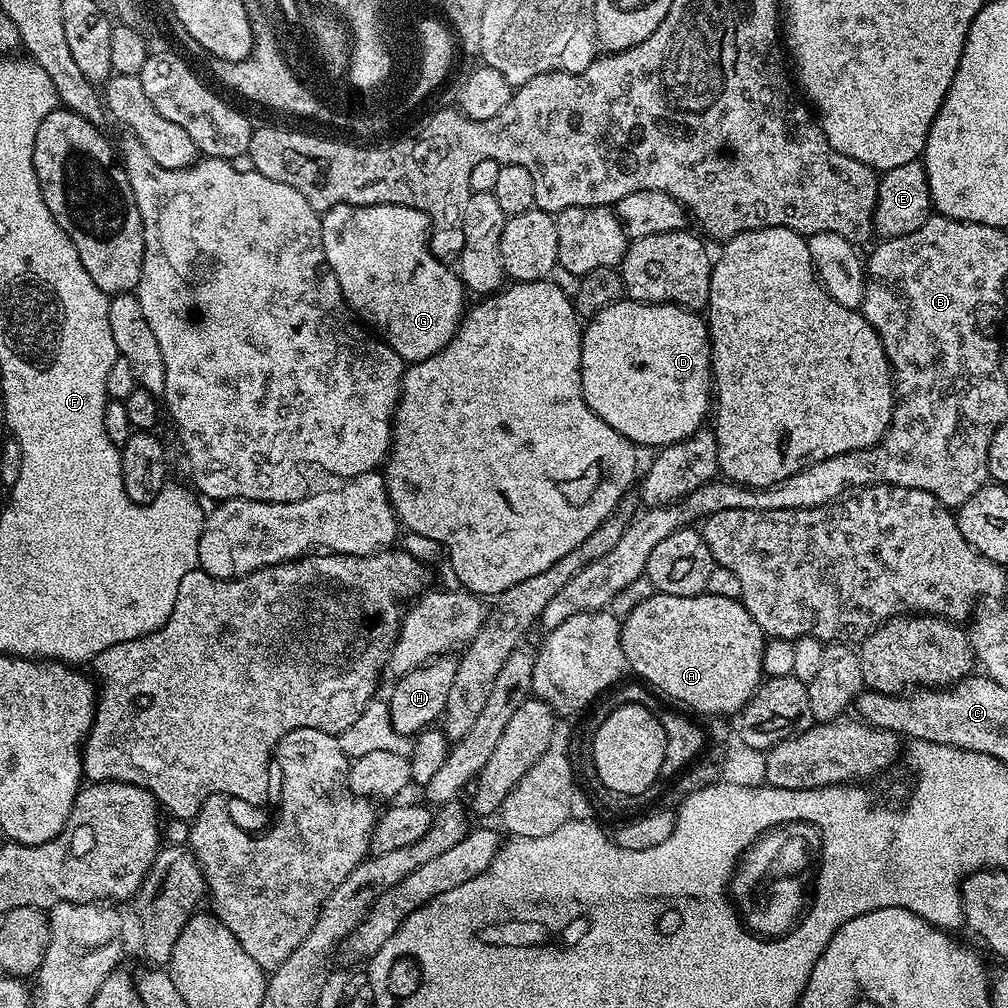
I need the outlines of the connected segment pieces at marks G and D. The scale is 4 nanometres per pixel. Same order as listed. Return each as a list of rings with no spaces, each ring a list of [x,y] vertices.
[[[339,204],[321,215],[320,229],[326,262],[334,278],[338,278],[344,300],[349,309],[369,329],[374,330],[379,339],[391,346],[408,364],[430,358],[448,345],[450,338],[454,338],[459,330],[460,320],[466,311],[466,289],[459,275],[453,269],[451,272],[428,249],[430,221],[425,212],[397,204]]]
[[[625,298],[583,325],[586,406],[632,444],[659,450],[690,438],[709,419],[713,392],[712,343],[699,311]]]

